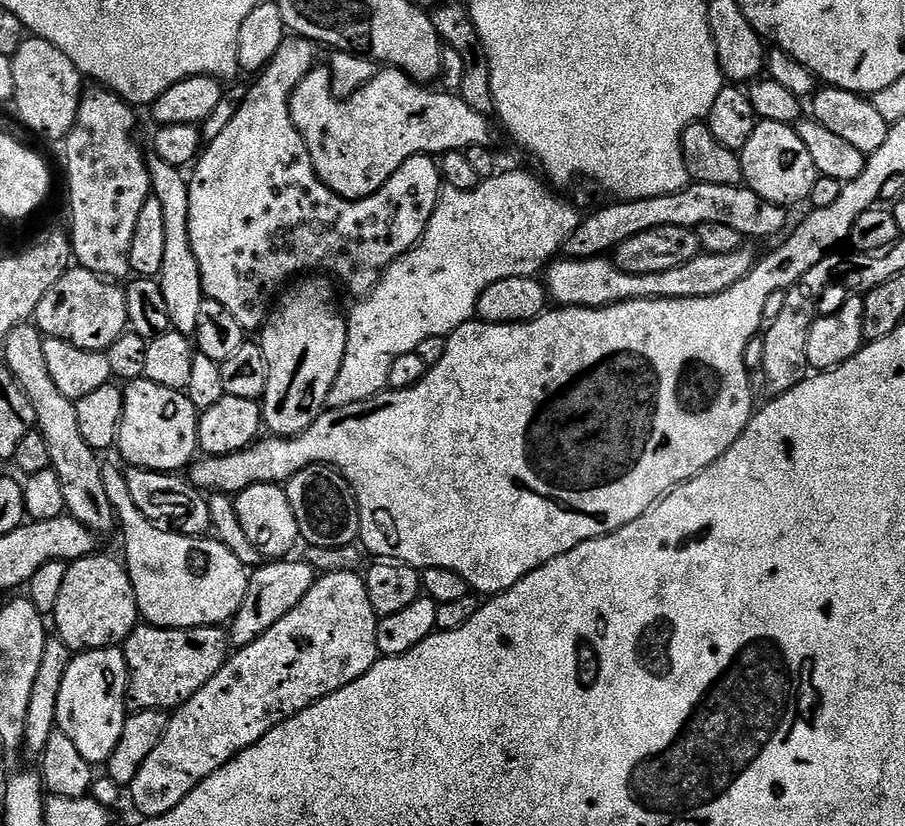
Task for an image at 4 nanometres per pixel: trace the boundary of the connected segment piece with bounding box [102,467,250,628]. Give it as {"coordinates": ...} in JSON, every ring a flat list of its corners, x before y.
{"coordinates":[[109,467,102,474,102,482,110,497,110,506,116,510,116,519,122,532,124,528,122,560,134,586,141,617,155,628,210,628,227,625,244,605,249,569,238,562,238,558,234,558,234,554,230,554,230,550,226,550,226,546,215,538,183,536,177,532,169,532,167,528,159,528,154,522,147,520,138,506,134,506,134,498,130,498,128,477,123,471]]}

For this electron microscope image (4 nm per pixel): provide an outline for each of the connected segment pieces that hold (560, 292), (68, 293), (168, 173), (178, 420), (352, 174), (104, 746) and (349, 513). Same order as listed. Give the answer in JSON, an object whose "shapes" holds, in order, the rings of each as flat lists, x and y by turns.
{"shapes":[[[745,246,734,250,734,254,710,254,701,252,690,258,690,262,674,266,674,270,658,270,658,274,626,274,611,259,595,256,589,260,574,260,557,258,547,265,548,280,546,287,548,295,557,305,565,308,608,308,611,304,621,304,627,300,685,300,686,298,710,298,730,290,756,265,757,253,752,253,751,247]],[[73,266,38,302,34,323,45,337,65,340,82,350,107,353,108,347,130,328,125,289,90,270]],[[158,154,148,156,147,168,151,176,153,199,161,203,162,214,165,215,165,257,158,281,168,308,171,327,184,335,192,336,197,330,199,307,206,297,198,260,194,257,190,244,188,180,181,169,162,162]],[[146,379,129,380,123,390,118,452,124,455,125,465,148,468,151,472,179,473,187,469,197,459,200,443,198,409,190,402,187,391,158,386,158,382]],[[317,66,310,70,310,74,306,74,306,78,302,78,302,82,298,82,298,86,292,91,292,98,288,101,290,106,290,114,294,126,298,130,298,134,302,134,302,142,306,142,306,150,310,154,310,162,314,166,314,170,318,174,318,178,332,191,347,200,361,200,370,194,374,194,382,185,390,178,390,174,394,174,394,170,398,170,398,166,402,166,402,162,406,162,406,158,414,158,415,156,439,157,445,152,463,152,470,146,478,146,479,144,491,145,492,141,492,120,487,116,483,116,478,110,474,110,470,106,466,106,466,102,458,95,447,90,439,90,440,92,431,92,431,87,418,84,412,80,399,68,385,67,384,72,380,72,373,78,369,84,364,84,349,100,339,100,332,93,332,76,323,66]],[[119,647,95,648,93,652,73,655,66,678,62,678,62,690,58,690,56,726,62,734,66,734,66,738,70,738,70,742,74,742,86,762,94,766,107,765,110,754,114,754,114,746,118,746,118,738,122,738,122,726,126,726,129,715,128,667,123,651]],[[312,464,302,469,287,481,286,491,290,498,290,506,294,506,294,518,298,518,298,530,301,541,308,546,346,546,356,544,360,534,360,507,356,501,354,490,346,482,346,478,337,468,326,464]]]}

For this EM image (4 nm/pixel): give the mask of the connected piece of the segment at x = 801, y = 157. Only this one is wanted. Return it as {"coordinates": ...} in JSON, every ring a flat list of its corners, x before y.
{"coordinates":[[760,120,754,134,750,134,750,142,746,142,738,155,742,162,744,184,766,202,793,206,799,200,807,201,811,197,818,173,814,158,810,158,793,125]]}

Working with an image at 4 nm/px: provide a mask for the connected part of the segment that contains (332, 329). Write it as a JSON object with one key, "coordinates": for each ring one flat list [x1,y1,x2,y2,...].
{"coordinates":[[304,278,292,286,297,288,289,287,289,292,279,297,258,333,260,349,266,354,266,366,270,366,262,411,264,424,273,437,305,432,326,410,330,386,334,386,338,378,346,354,348,322,339,306,332,304,336,292,327,282,324,278]]}

